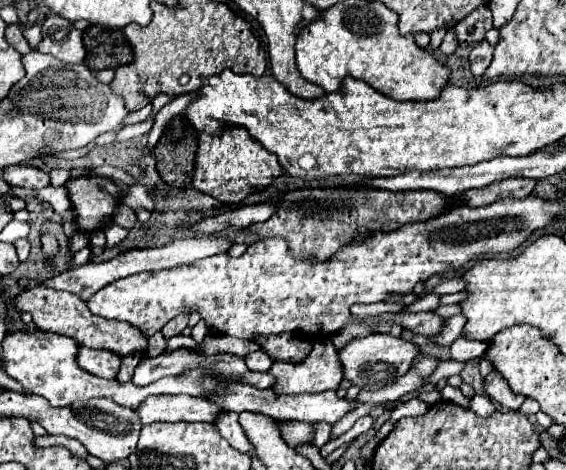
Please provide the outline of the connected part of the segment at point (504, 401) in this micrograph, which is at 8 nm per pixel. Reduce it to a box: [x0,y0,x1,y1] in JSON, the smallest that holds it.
[483,369,525,411]

